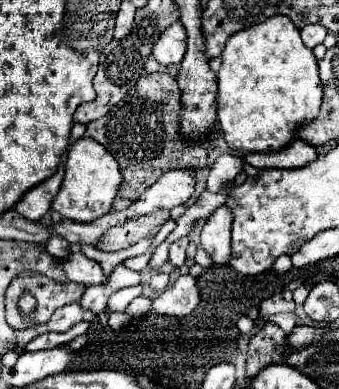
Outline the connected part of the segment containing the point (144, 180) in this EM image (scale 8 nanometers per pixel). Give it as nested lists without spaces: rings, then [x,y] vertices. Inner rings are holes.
[[[152,73],[140,77],[136,87],[114,105],[104,119],[96,119],[86,125],[86,135],[104,145],[118,161],[124,181],[112,203],[112,211],[118,213],[136,203],[140,193],[154,185],[164,173],[174,169],[198,171],[208,165],[208,151],[200,141],[192,141],[182,133],[180,125],[180,89],[172,75]]]

